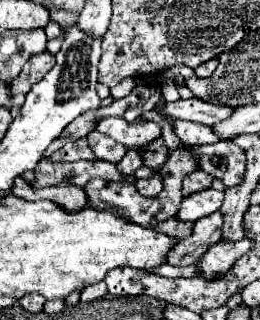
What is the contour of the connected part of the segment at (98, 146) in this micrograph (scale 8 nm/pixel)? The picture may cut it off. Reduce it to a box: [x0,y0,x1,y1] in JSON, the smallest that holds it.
[87,131,127,163]

